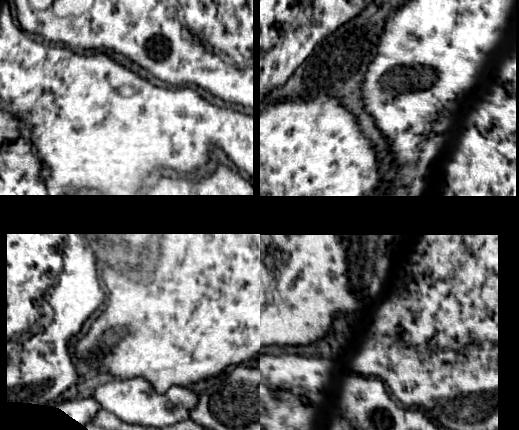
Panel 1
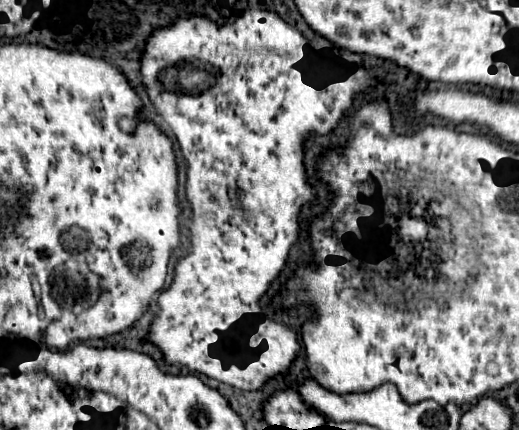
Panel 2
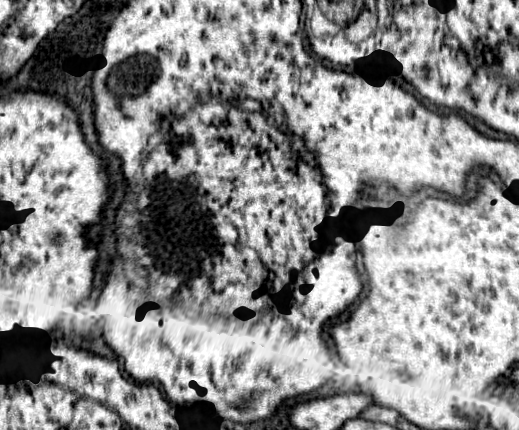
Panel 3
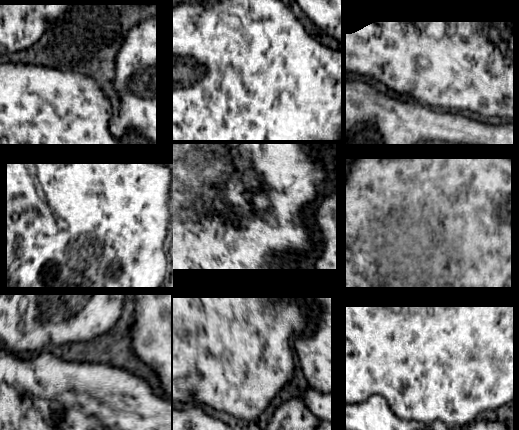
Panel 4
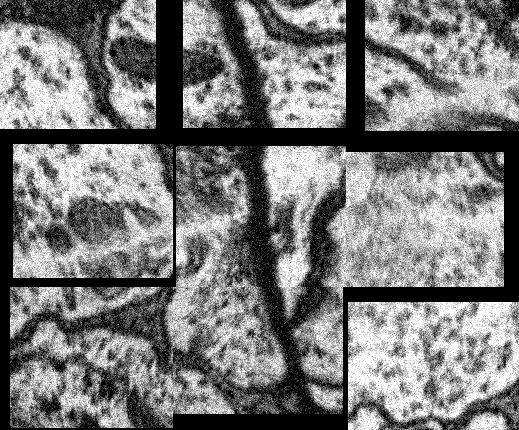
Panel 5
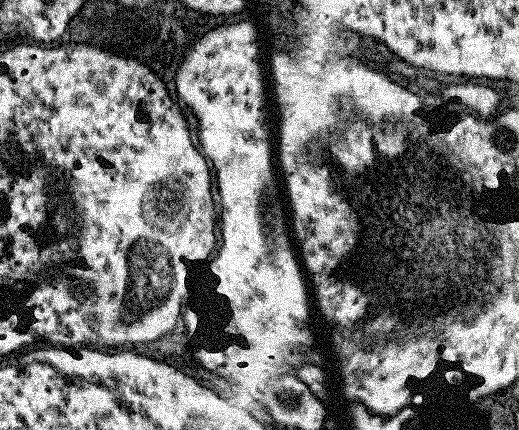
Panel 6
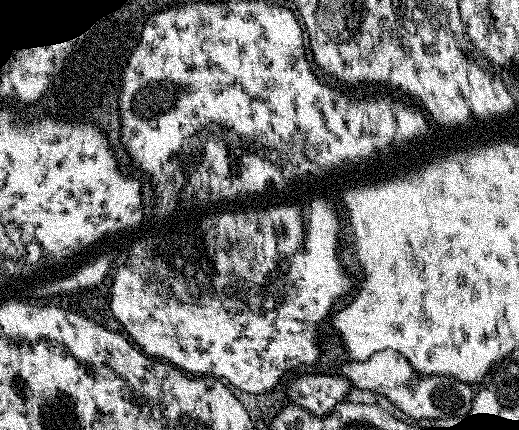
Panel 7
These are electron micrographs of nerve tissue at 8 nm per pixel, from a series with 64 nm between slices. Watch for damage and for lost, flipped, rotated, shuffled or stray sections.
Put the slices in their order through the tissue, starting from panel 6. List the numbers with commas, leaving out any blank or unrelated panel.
6, 2, 4, 5, 7, 3, 1

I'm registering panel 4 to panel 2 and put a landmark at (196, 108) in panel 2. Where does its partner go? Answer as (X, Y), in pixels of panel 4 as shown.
(188, 103)

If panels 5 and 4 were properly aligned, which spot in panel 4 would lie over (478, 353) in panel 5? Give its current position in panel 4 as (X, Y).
(480, 357)

